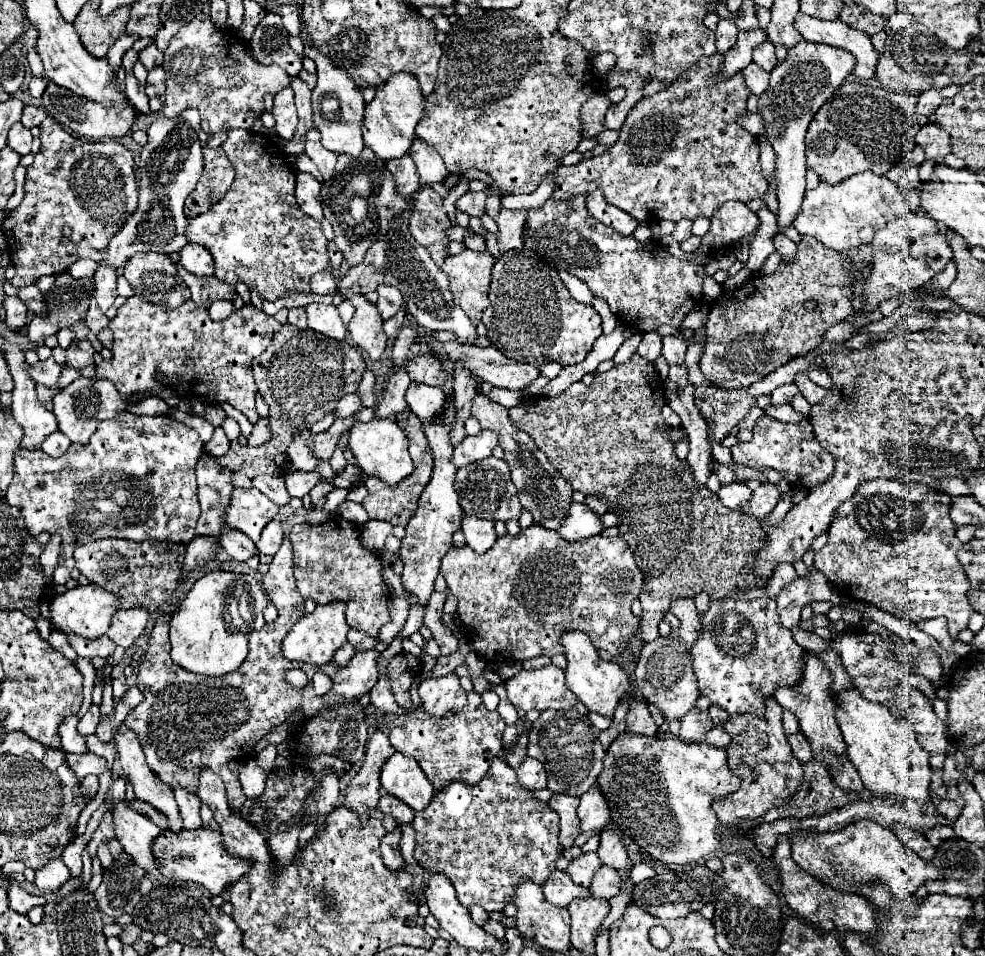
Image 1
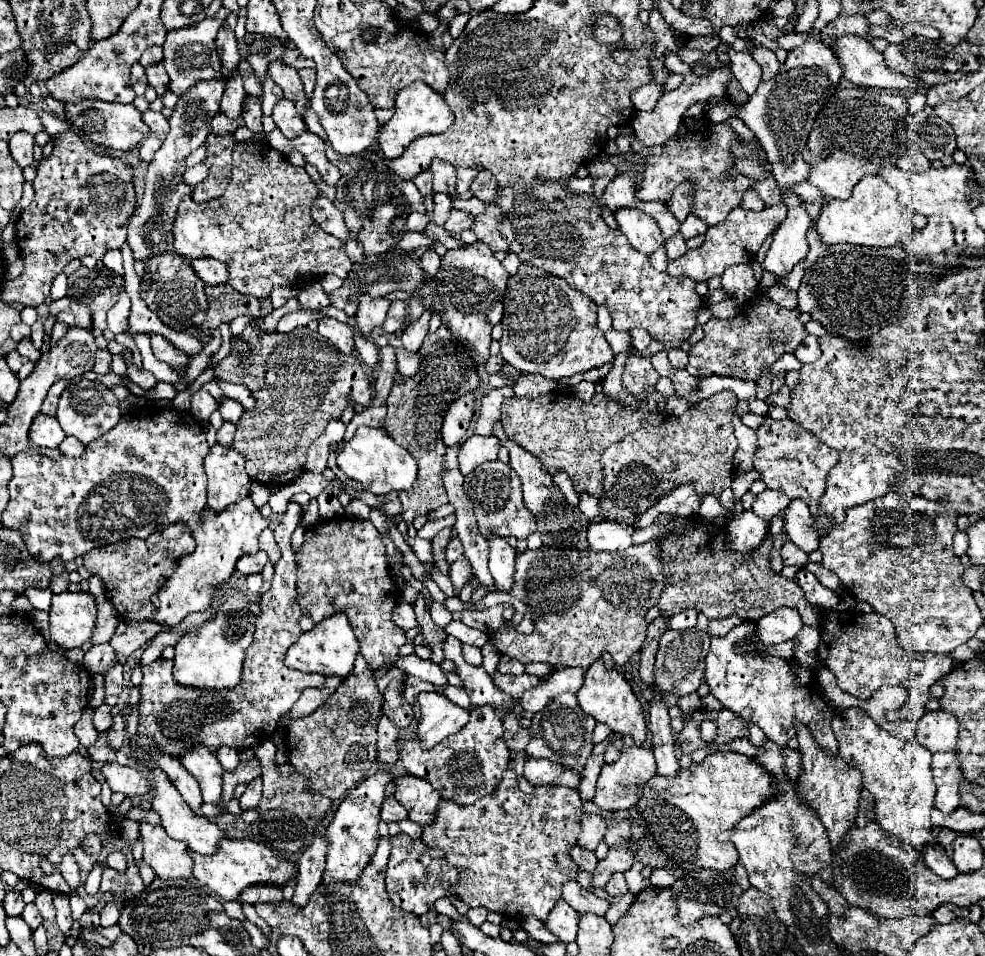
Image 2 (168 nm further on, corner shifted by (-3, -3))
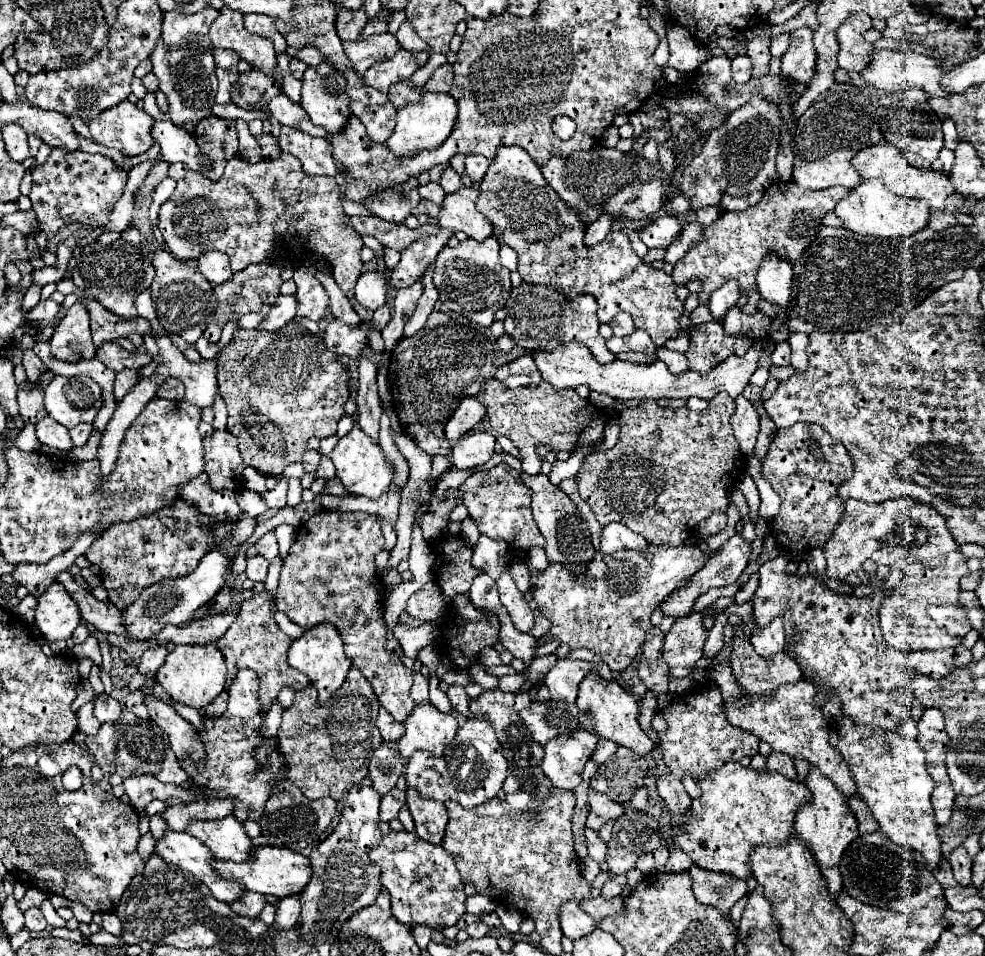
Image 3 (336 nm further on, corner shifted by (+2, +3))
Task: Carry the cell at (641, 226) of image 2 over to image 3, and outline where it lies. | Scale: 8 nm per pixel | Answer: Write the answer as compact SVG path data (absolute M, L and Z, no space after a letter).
M663 215L663 217L657 217L655 221L651 221L647 227L639 229L637 235L651 249L653 247L667 249L669 243L679 235L681 229L683 229L683 223L679 223L679 219Z

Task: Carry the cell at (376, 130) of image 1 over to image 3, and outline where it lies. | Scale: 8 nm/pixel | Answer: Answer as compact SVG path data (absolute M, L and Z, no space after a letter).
M421 93L417 103L409 103L397 111L397 125L393 135L385 141L387 149L395 155L409 155L415 149L435 149L451 133L457 117L455 99L449 93Z

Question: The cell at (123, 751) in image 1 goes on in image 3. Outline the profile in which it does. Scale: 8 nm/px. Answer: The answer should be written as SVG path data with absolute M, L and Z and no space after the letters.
M227 815L215 821L189 821L187 833L205 843L217 859L225 861L245 861L253 849L251 839L247 837L243 825L235 815Z

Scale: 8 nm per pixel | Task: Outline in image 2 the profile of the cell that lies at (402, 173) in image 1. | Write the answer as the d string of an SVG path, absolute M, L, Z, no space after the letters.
M424 171L424 173L416 175L414 177L414 183L416 183L416 187L420 189L422 195L432 193L432 171Z

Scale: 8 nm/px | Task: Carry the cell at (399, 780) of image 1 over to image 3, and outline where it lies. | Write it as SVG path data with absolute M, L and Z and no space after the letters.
M407 789L407 807L415 821L415 833L431 843L441 843L445 835L445 825L449 821L447 809L441 801L425 799L417 789Z

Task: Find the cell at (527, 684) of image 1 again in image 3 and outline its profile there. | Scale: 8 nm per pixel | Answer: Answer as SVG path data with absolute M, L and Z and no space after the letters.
M559 659L551 671L547 673L547 677L543 679L543 683L547 685L549 693L553 699L559 701L569 701L573 703L577 697L577 689L579 683L583 681L583 677L587 675L587 671L595 671L599 673L599 677L603 681L611 681L611 671L605 663L595 665L595 663L587 663L587 661L573 661L573 659Z

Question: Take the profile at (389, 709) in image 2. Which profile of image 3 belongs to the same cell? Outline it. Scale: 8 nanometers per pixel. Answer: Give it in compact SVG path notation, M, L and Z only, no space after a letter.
M385 707L379 709L379 715L377 715L377 727L379 727L381 737L383 737L385 741L397 741L397 739L401 739L403 733L405 733L403 723L397 723L397 721L385 711Z

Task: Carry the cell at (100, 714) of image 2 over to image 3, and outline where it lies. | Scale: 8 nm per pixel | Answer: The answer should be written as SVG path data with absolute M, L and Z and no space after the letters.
M103 693L103 695L99 695L99 697L95 699L93 713L95 713L95 717L97 717L101 723L115 723L115 721L119 719L119 715L121 715L121 705L119 705L115 699L111 699L111 697L107 697L107 695Z

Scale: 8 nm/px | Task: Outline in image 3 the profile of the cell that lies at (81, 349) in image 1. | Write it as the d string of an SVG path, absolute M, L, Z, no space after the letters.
M103 343L101 347L97 347L95 357L115 373L125 367L139 369L139 367L145 367L153 361L153 357L149 353L129 353L127 349L123 349L117 343Z

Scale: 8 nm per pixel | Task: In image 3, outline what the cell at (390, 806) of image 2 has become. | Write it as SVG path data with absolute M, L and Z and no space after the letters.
M393 787L389 793L385 793L385 795L381 797L381 807L379 807L379 817L381 817L381 821L391 821L391 819L395 819L403 805L405 805L405 791L399 791L397 787Z

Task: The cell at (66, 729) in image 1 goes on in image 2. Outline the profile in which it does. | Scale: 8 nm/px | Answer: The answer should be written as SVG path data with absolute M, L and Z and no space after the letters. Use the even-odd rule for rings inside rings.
M87 706L82 713L82 717L80 717L80 721L74 725L74 733L84 747L94 745L96 739L98 739L98 731L94 729L93 713L93 709ZM86 711L90 711L90 713Z

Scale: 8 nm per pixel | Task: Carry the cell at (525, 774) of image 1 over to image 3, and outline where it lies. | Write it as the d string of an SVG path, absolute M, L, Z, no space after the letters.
M579 729L569 737L557 737L549 741L543 747L545 755L541 761L545 777L549 777L555 787L575 789L581 783L583 765L593 755L597 741L597 735L585 729Z

